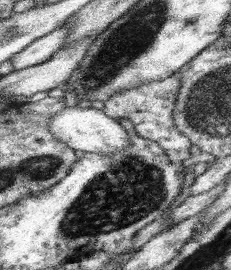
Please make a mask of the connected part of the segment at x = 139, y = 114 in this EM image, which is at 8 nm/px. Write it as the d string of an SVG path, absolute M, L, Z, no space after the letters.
M173 75L163 81L141 84L133 89L126 89L113 95L104 102L103 110L111 118L130 119L137 134L154 140L166 151L171 162L181 163L191 158L191 139L175 126L174 113L178 103L179 90L182 89L181 75Z

